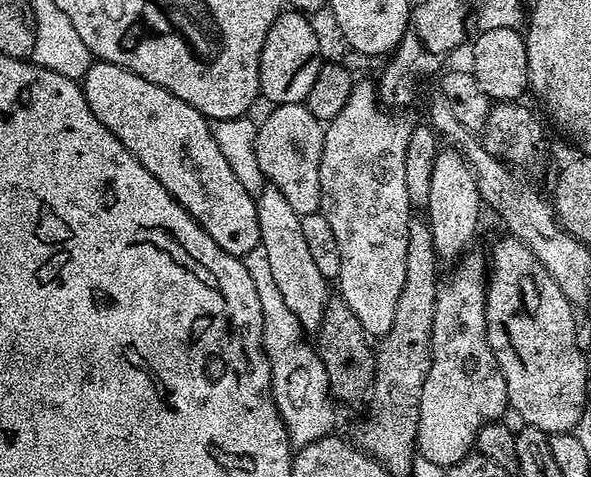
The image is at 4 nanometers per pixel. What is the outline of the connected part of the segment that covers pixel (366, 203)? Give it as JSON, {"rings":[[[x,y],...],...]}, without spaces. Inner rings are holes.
{"rings":[[[357,80],[352,86],[342,111],[338,111],[338,115],[334,115],[334,119],[324,125],[324,142],[322,143],[322,163],[320,164],[322,199],[320,200],[320,212],[323,213],[326,223],[330,223],[330,227],[334,231],[334,239],[338,239],[338,251],[342,251],[342,267],[338,278],[338,284],[340,284],[339,296],[350,307],[350,311],[354,311],[354,315],[358,315],[358,323],[362,323],[364,330],[376,339],[389,333],[394,323],[394,311],[398,307],[398,299],[402,295],[402,287],[406,283],[406,255],[408,240],[410,239],[410,223],[414,216],[414,206],[406,187],[406,151],[410,125],[407,125],[400,117],[403,116],[397,115],[381,105],[377,86],[373,82],[371,85],[368,81]]]}

